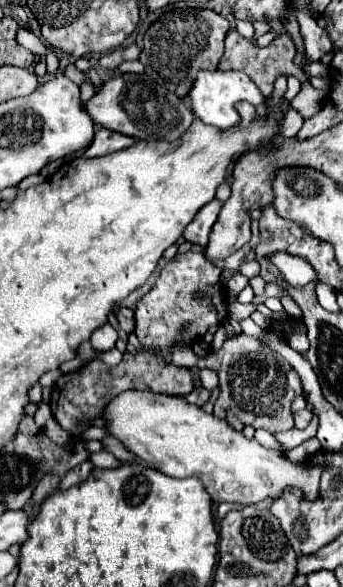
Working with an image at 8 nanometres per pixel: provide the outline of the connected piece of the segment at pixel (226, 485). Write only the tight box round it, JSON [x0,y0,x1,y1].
[103,390,321,504]

